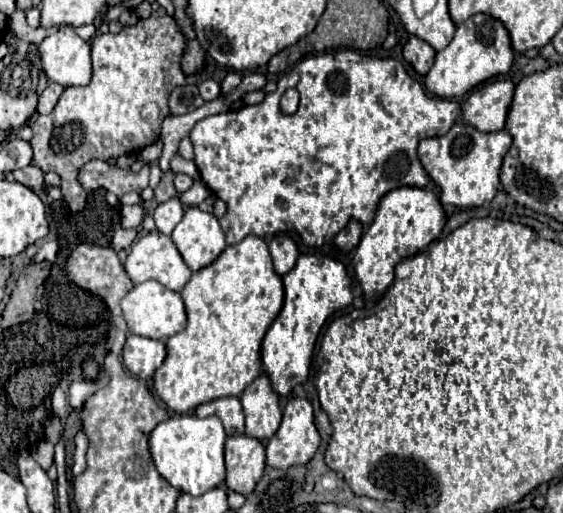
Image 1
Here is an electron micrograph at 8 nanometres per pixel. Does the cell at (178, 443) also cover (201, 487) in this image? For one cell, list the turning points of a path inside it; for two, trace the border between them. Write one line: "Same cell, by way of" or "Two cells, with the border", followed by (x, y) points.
Same cell, by way of (203, 450)

